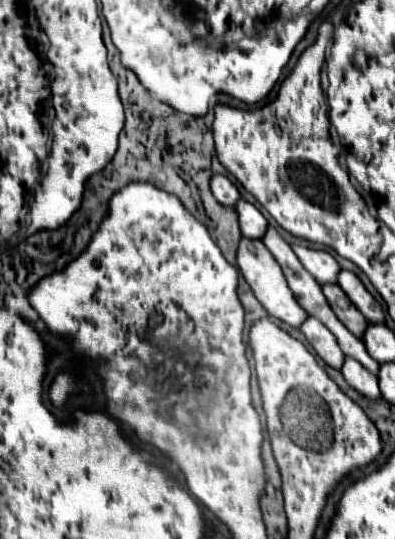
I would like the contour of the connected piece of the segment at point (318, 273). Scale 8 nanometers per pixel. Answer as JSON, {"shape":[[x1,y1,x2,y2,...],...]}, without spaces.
{"shape":[[292,246,296,256,300,258,300,262,304,264,304,268,320,282,338,282,338,274,340,274,340,264,336,262,336,258,326,252,326,250,314,250,314,248,304,248,304,246]]}

